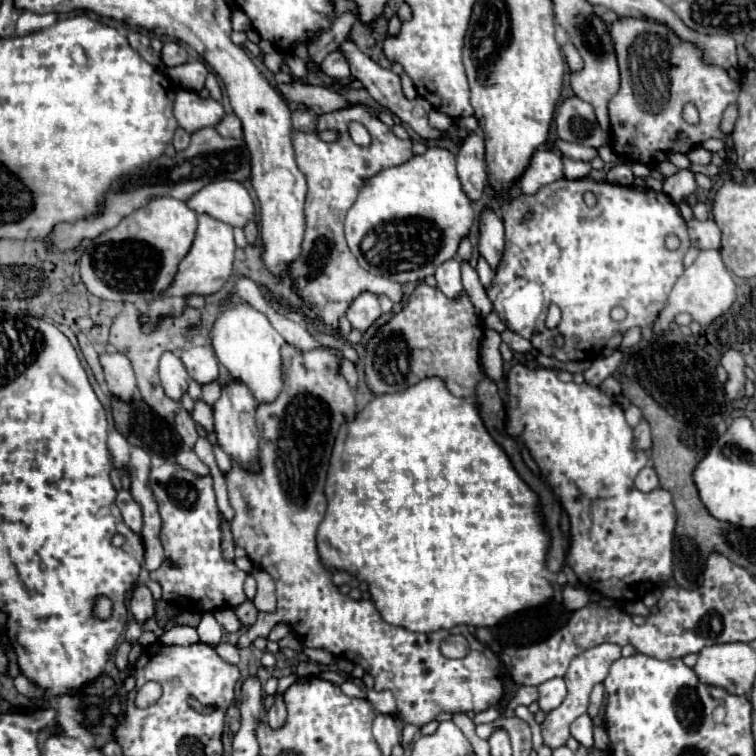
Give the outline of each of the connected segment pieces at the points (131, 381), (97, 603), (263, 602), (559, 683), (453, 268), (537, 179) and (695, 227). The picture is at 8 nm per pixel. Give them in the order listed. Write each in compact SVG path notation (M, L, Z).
M100 353L100 363L106 375L106 383L112 395L130 401L136 391L136 379L132 365L128 363L128 357L122 353Z
M100 595L94 599L93 614L96 618L106 620L108 619L113 611L113 604L108 597Z
M254 569L252 573L258 581L258 595L254 599L254 603L258 605L260 611L274 611L276 609L276 595L274 595L274 581L268 573Z
M558 677L558 679L550 679L550 681L542 683L542 685L538 687L538 693L540 693L538 705L540 705L540 709L542 709L544 713L548 713L548 711L556 709L556 707L564 701L564 695L568 693L568 689L566 689L564 679Z
M450 259L446 263L442 263L438 269L436 269L436 281L438 281L438 289L450 297L450 299L456 299L462 291L462 281L460 281L460 265L456 259Z
M538 149L524 175L516 181L516 187L522 189L522 193L536 193L542 185L548 185L562 177L562 157L550 149Z
M692 217L688 221L688 235L692 247L696 249L720 249L720 229L712 219L700 221Z

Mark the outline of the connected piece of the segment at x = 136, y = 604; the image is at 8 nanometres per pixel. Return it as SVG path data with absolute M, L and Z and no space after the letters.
M138 583L132 591L132 599L130 599L130 611L134 613L134 619L138 623L144 623L148 617L154 615L154 599L150 589L144 583Z

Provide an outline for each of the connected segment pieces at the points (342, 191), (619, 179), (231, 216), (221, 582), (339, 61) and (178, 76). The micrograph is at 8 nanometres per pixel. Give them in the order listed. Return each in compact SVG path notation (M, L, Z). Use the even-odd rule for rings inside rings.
M356 103L352 107L342 107L340 111L324 113L318 117L318 131L334 129L340 131L340 141L336 145L324 143L318 133L292 133L292 145L296 151L296 163L300 171L308 179L308 195L306 195L306 235L302 243L302 253L298 261L292 265L292 279L304 297L304 301L332 327L338 327L338 319L346 313L348 305L356 295L362 291L370 291L376 295L388 295L392 301L402 299L400 283L384 279L380 275L372 275L364 271L344 239L344 219L348 209L354 205L362 183L376 175L382 169L396 167L412 159L412 141L398 139L392 129L380 123L376 117L370 115L370 107L364 103ZM358 121L362 123L372 143L368 147L360 147L350 139L348 123Z
M620 163L616 167L612 167L608 173L606 173L606 179L610 183L622 183L622 185L632 185L634 183L634 173L630 171L628 165Z
M222 179L208 183L186 201L186 205L198 215L208 213L232 227L244 227L254 217L254 203L246 187L238 181Z
M166 461L150 469L150 489L162 517L160 539L166 555L166 561L156 571L150 571L150 579L162 585L162 599L192 599L202 603L202 611L226 609L244 603L246 595L242 591L242 583L246 573L234 563L226 563L220 553L220 511L216 507L212 477L198 477L176 461Z
M334 51L334 53L326 55L326 59L322 61L320 69L322 69L326 75L334 77L334 79L344 79L344 77L348 77L348 75L350 75L348 63L346 63L346 59L342 57L342 53L340 53L340 51Z
M194 59L194 61L182 63L180 67L166 69L166 75L174 83L180 83L180 87L186 87L186 89L192 89L192 91L202 91L206 75L208 75L208 69L206 69L206 65L202 61Z

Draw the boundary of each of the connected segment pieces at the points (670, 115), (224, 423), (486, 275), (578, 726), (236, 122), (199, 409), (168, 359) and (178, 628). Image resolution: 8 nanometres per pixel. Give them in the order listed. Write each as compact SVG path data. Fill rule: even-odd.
M622 17L618 21L614 21L610 27L608 27L608 33L610 33L610 39L612 39L612 45L614 45L614 51L616 51L616 59L618 59L618 67L620 67L620 89L618 93L608 101L608 111L610 111L610 127L612 127L612 149L622 155L624 161L638 161L638 163L646 163L650 165L652 163L652 153L654 151L672 151L672 153L686 153L690 149L694 149L698 143L710 139L710 137L718 137L718 139L724 139L720 137L720 119L722 119L722 113L724 109L730 105L730 103L736 103L738 99L738 81L730 77L730 73L720 67L720 65L712 65L712 63L704 63L704 51L700 47L696 47L694 43L688 43L684 39L680 39L672 29L664 27L664 25L658 25L658 23L652 23L648 19L636 19L636 17ZM686 103L694 103L698 113L700 113L700 123L698 125L688 125L684 119L682 119L682 109Z
M238 379L226 383L222 387L222 395L220 399L214 403L214 431L218 437L218 445L232 457L236 459L240 465L248 467L250 471L258 471L258 429L256 429L256 419L254 419L254 407L256 407L256 399L252 395L252 391L248 391L248 387L244 387L244 383L240 383Z
M480 257L480 259L478 259L478 265L476 265L476 271L478 271L478 275L480 275L480 283L482 283L484 287L490 287L494 271L492 271L492 267L488 265L488 261L486 261L484 257Z
M580 715L572 725L570 725L570 733L572 737L584 745L586 749L592 749L594 739L592 739L592 719L588 715Z
M224 115L224 119L216 125L216 131L222 135L222 137L234 137L234 139L240 139L242 137L242 125L240 125L240 119L236 115Z
M196 401L194 403L194 411L192 417L198 425L202 425L206 431L212 431L212 407L204 401Z
M166 351L160 357L160 381L170 399L180 401L180 397L188 389L188 371L184 371L184 363L172 351Z
M174 625L172 629L164 631L164 635L160 635L158 639L164 645L192 645L198 643L198 633L192 627L184 627L184 625Z

